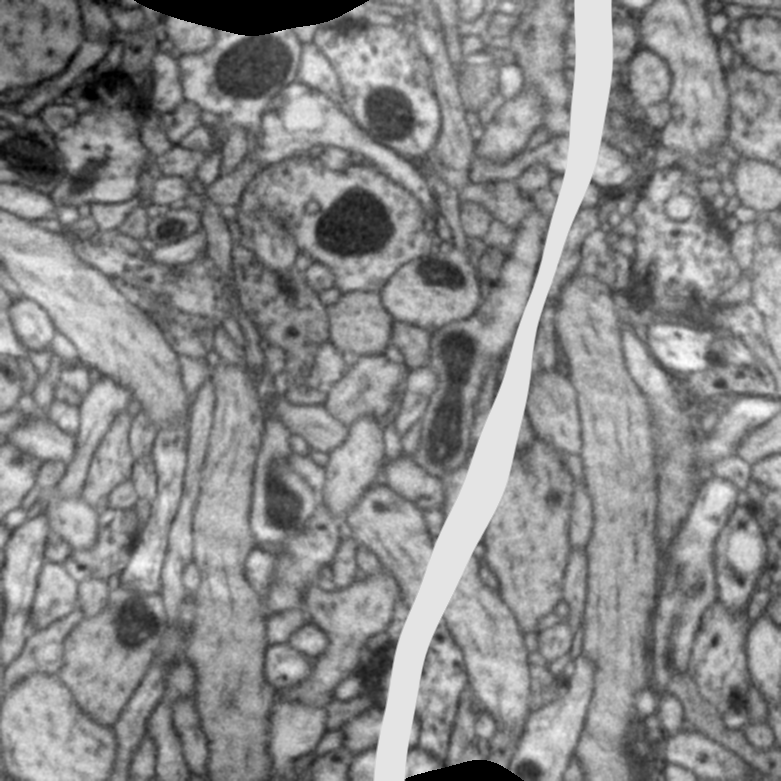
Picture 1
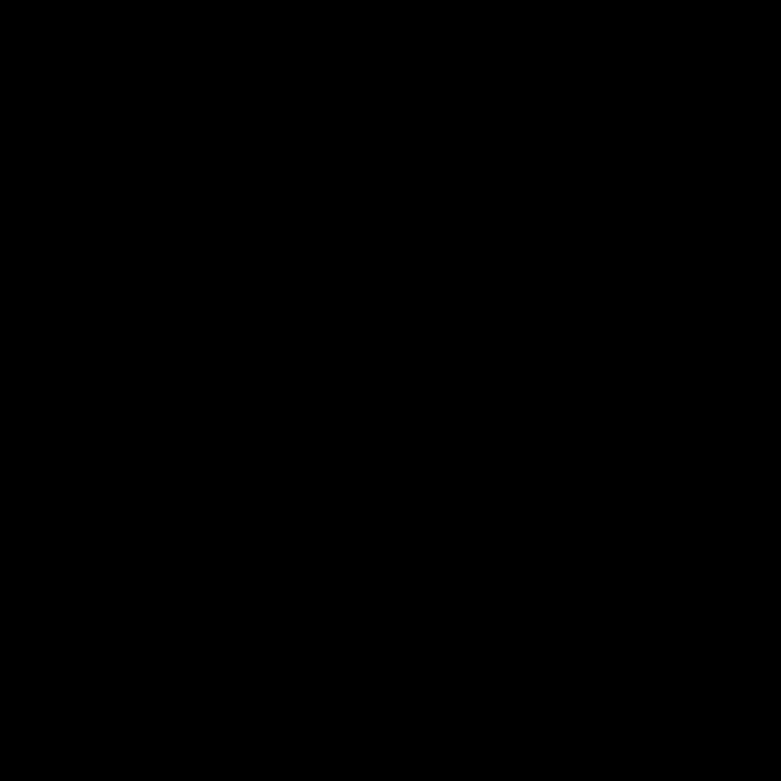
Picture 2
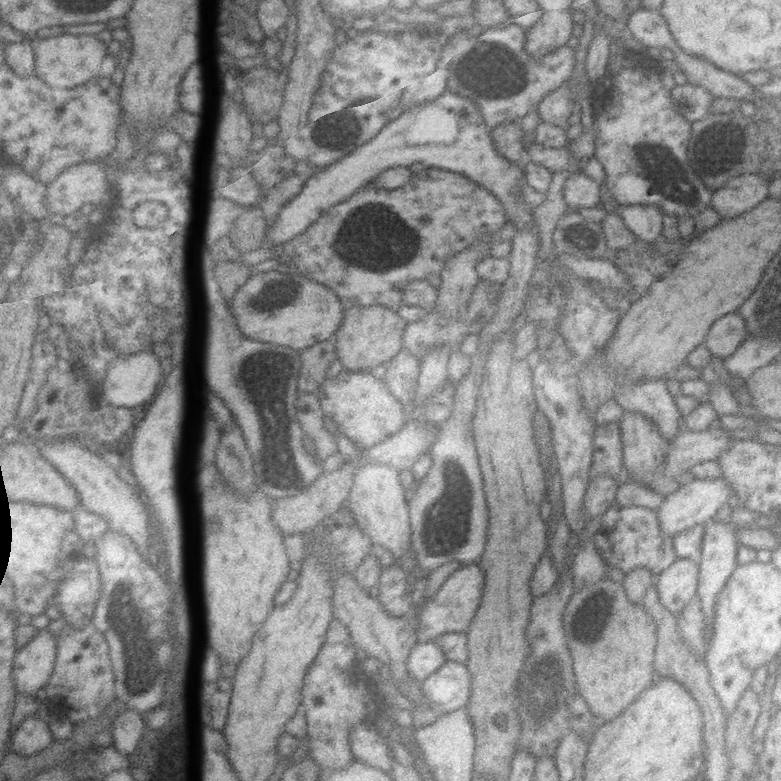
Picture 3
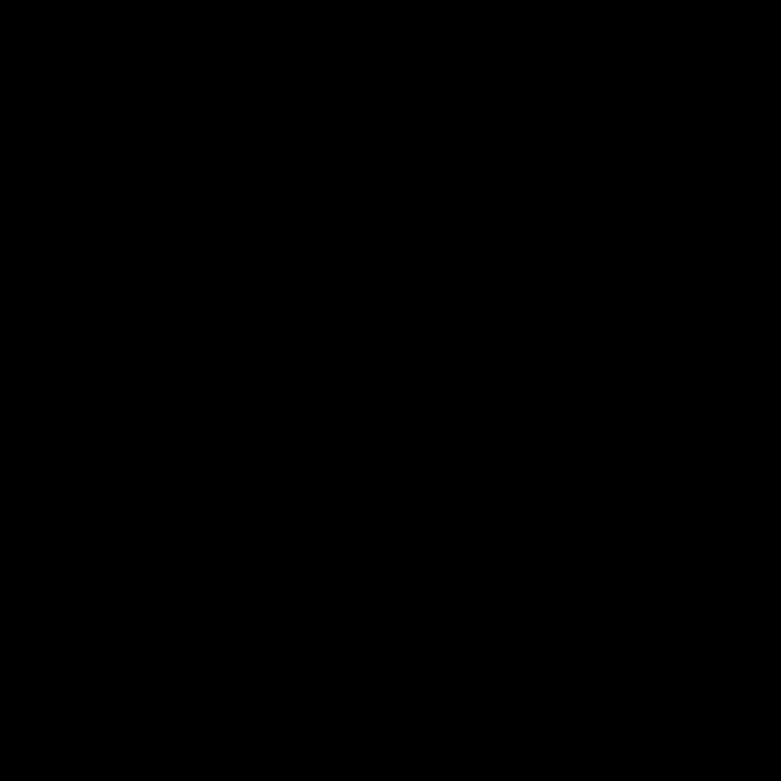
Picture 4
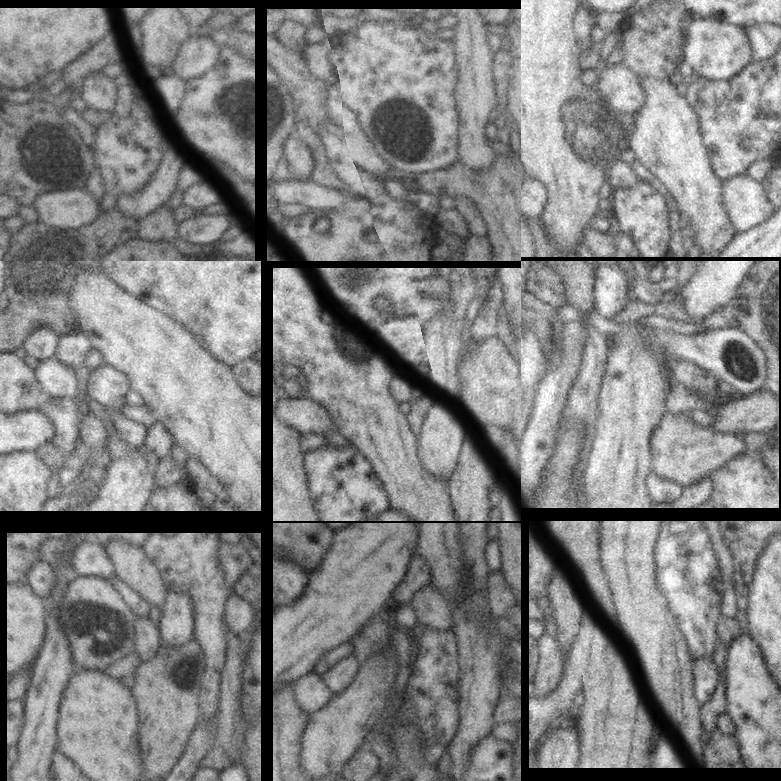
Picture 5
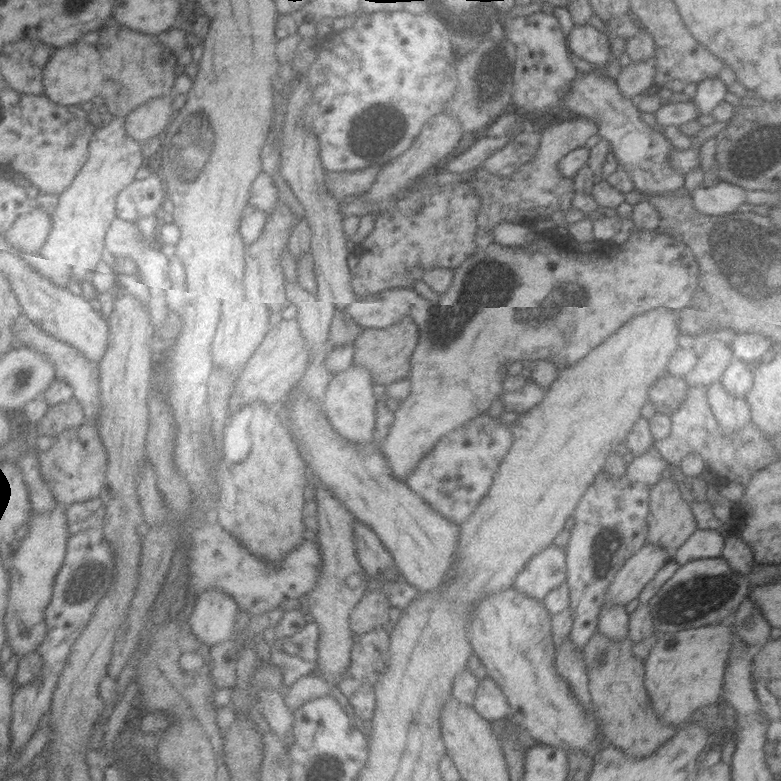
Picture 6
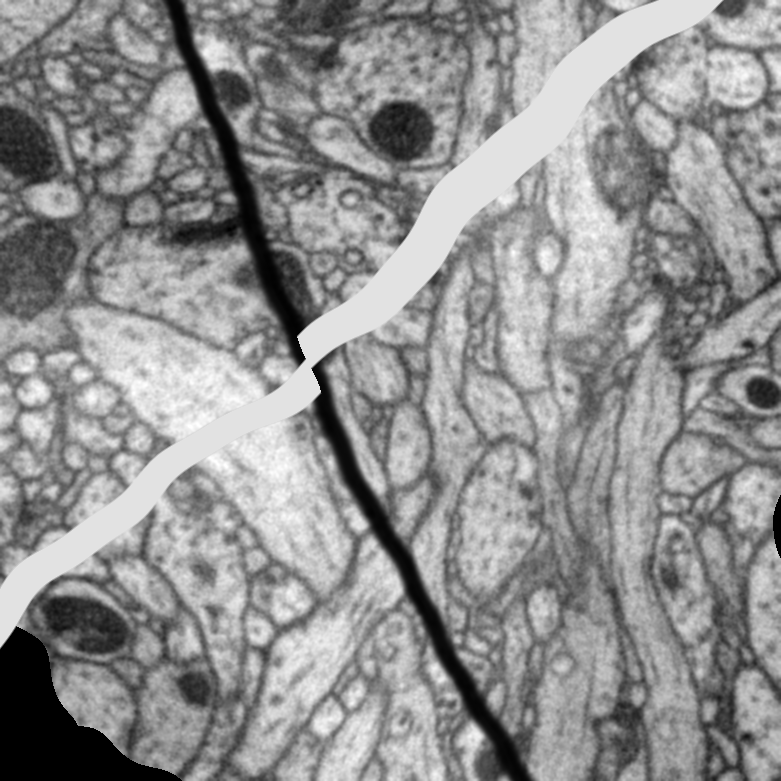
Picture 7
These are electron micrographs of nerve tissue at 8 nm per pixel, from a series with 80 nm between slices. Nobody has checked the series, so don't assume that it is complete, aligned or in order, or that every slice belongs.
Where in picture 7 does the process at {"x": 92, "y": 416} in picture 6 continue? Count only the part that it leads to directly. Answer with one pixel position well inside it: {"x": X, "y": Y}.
{"x": 700, "y": 382}

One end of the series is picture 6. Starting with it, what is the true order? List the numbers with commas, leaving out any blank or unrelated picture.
6, 7, 5, 1, 3

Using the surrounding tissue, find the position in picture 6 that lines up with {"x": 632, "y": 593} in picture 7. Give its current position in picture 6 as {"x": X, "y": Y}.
{"x": 121, "y": 596}

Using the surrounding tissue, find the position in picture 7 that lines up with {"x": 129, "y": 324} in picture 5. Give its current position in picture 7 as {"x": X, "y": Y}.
{"x": 116, "y": 333}

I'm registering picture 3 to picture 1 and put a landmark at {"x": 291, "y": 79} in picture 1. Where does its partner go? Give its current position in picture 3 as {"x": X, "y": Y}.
{"x": 450, "y": 92}

